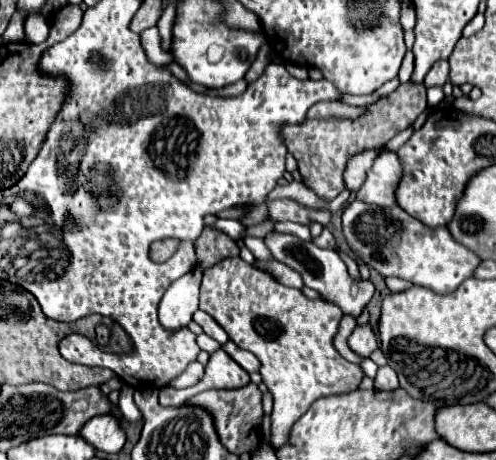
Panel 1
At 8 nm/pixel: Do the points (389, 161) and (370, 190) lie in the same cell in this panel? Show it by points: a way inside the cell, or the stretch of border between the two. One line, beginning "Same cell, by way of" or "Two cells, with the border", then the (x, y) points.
Same cell, by way of (381, 179)

